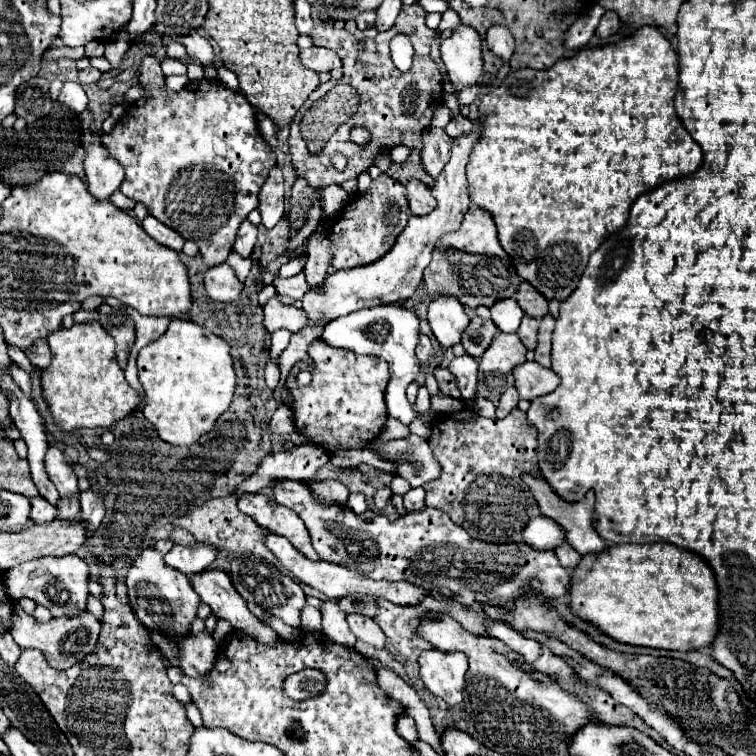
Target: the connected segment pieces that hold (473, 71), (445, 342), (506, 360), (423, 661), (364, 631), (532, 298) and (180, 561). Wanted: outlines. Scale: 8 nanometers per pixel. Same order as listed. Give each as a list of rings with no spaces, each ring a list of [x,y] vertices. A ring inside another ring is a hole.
[[[459,24],[451,36],[441,42],[441,58],[457,90],[475,86],[483,74],[481,36],[475,28]]]
[[[435,298],[427,310],[427,322],[431,326],[433,336],[441,346],[451,348],[461,342],[461,334],[469,324],[469,316],[465,308],[457,302],[457,298]]]
[[[497,332],[491,346],[479,360],[479,384],[477,392],[485,398],[499,398],[509,386],[513,386],[513,368],[525,362],[527,348],[515,334]]]
[[[427,650],[419,656],[421,680],[425,688],[443,698],[447,704],[463,702],[463,686],[467,672],[467,656],[461,652],[445,654],[441,650]]]
[[[349,614],[349,616],[347,616],[347,622],[349,622],[351,632],[353,632],[359,640],[363,640],[363,642],[375,646],[375,648],[383,648],[383,646],[385,646],[385,634],[383,634],[383,630],[375,624],[373,618],[367,618],[367,616],[361,616],[361,614]]]
[[[527,282],[519,284],[519,288],[515,292],[515,300],[517,300],[517,304],[521,306],[521,310],[525,314],[529,314],[529,316],[533,316],[537,320],[547,314],[549,302],[545,302],[545,298],[539,292],[535,292],[535,288],[529,286]]]
[[[195,542],[191,546],[175,544],[165,554],[165,564],[171,568],[177,568],[179,572],[185,572],[187,576],[193,576],[207,570],[215,560],[215,556],[217,556],[217,550],[209,544],[201,544],[201,542]]]

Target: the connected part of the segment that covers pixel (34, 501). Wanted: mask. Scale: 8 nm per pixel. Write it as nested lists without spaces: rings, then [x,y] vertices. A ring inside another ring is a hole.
[[[41,496],[31,498],[31,514],[29,514],[29,518],[31,518],[35,524],[51,522],[55,516],[57,516],[57,508],[51,506],[45,498],[41,498]]]

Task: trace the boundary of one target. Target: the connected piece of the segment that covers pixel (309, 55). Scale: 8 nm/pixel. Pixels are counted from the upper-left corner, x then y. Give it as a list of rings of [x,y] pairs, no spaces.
[[[311,46],[299,52],[301,64],[313,72],[331,72],[333,68],[341,68],[341,60],[333,50]]]

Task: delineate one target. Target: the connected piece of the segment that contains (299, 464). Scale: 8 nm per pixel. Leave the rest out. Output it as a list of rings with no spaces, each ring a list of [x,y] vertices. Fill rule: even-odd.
[[[303,444],[301,448],[289,448],[283,452],[269,454],[261,462],[259,472],[243,480],[237,490],[245,494],[255,494],[261,488],[269,486],[271,480],[281,478],[297,478],[311,484],[315,482],[315,472],[325,464],[323,458],[327,458],[327,452],[323,448],[315,448],[315,444]]]

